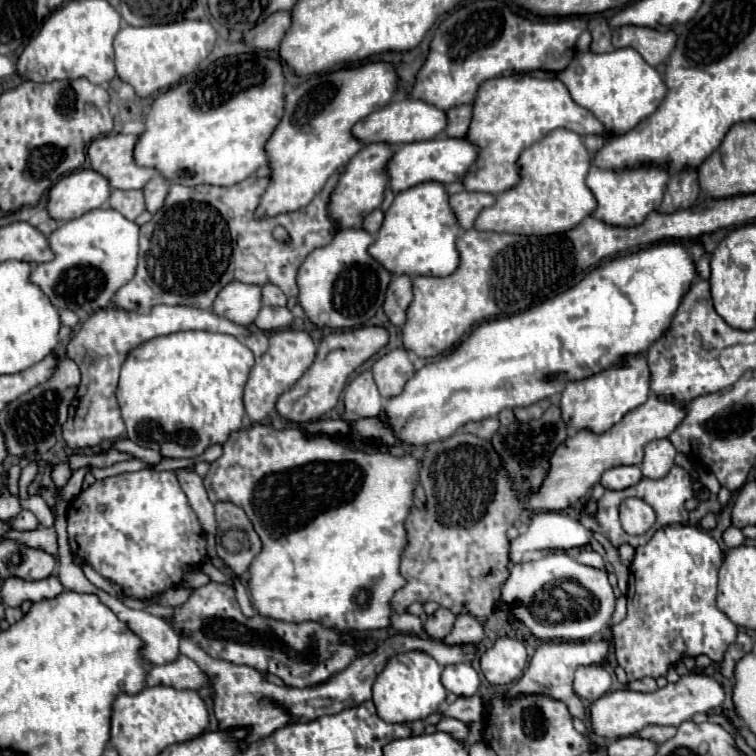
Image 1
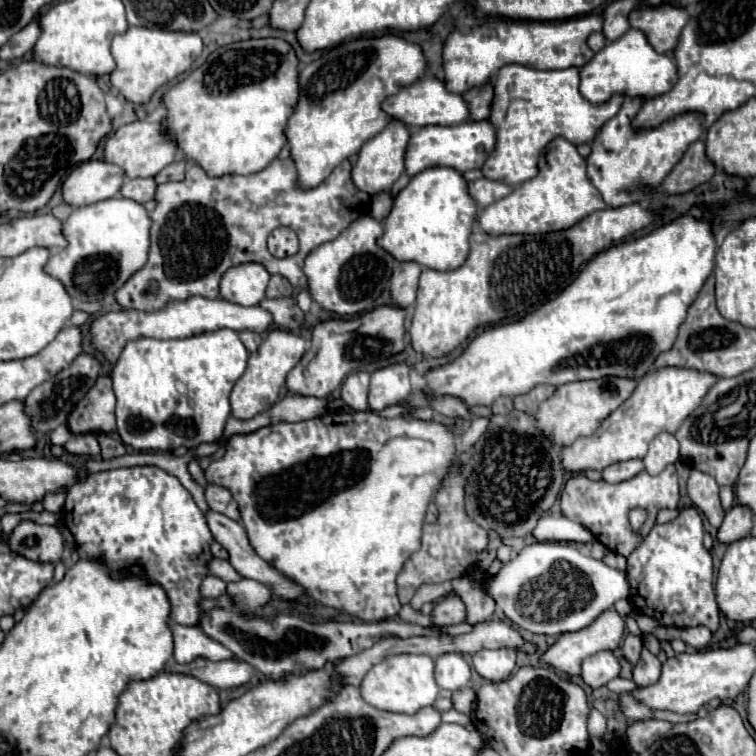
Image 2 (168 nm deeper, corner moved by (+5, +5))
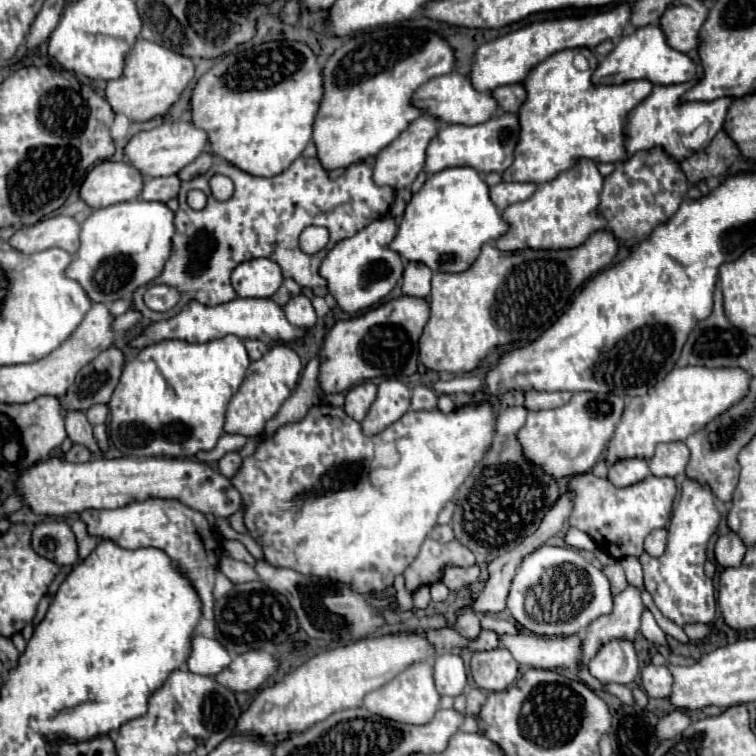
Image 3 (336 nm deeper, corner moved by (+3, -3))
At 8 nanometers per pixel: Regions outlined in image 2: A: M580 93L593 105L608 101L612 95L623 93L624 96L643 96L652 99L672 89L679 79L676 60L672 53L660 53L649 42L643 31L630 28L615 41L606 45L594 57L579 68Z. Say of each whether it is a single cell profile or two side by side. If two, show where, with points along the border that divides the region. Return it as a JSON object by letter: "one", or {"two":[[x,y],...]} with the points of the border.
{"A":"one"}

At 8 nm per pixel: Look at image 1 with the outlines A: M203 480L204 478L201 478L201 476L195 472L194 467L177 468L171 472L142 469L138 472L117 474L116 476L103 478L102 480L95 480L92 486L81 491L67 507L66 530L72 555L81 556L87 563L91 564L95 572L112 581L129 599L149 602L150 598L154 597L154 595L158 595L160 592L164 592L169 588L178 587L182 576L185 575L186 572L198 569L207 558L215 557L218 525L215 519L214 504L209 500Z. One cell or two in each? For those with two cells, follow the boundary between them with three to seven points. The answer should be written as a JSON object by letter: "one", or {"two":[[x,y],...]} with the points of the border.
{"A":{"two":[[174,471],[177,483],[185,494],[190,507],[195,512],[205,534],[209,557]]}}

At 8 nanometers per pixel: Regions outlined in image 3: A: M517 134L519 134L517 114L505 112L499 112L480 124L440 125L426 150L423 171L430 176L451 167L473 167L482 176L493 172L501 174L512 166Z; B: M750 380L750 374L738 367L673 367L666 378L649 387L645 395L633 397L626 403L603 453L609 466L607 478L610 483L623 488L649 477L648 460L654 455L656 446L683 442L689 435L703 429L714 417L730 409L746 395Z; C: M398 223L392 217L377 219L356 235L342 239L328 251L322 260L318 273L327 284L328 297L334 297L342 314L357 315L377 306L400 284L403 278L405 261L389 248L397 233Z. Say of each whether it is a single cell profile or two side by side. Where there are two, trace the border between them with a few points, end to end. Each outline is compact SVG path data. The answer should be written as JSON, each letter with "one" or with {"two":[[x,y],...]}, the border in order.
{"A":"one","B":{"two":[[647,460],[639,457],[625,458],[619,459],[609,466]]},"C":"one"}

